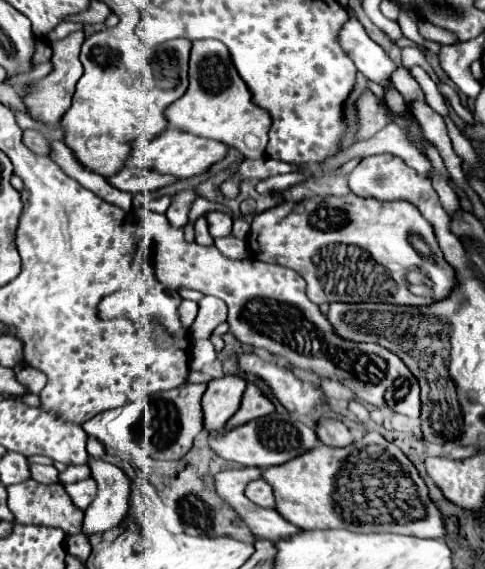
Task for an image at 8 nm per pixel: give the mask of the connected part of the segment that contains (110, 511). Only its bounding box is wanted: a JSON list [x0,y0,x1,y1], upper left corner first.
[84,457,130,535]

